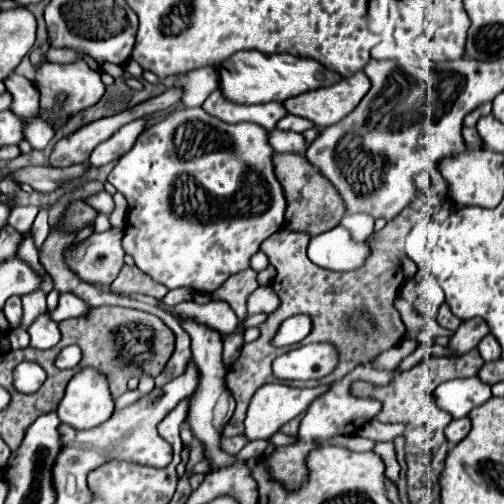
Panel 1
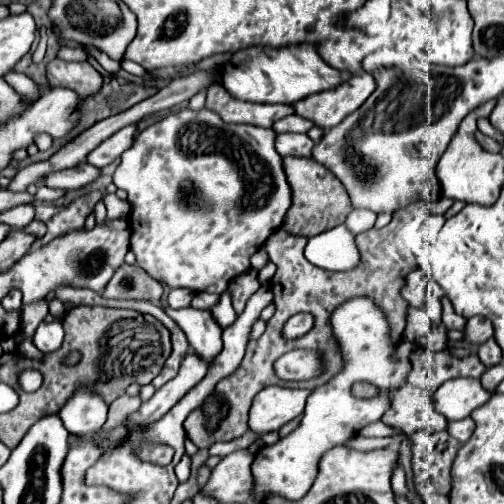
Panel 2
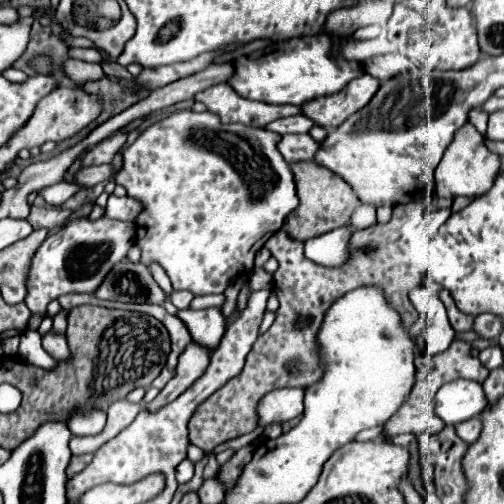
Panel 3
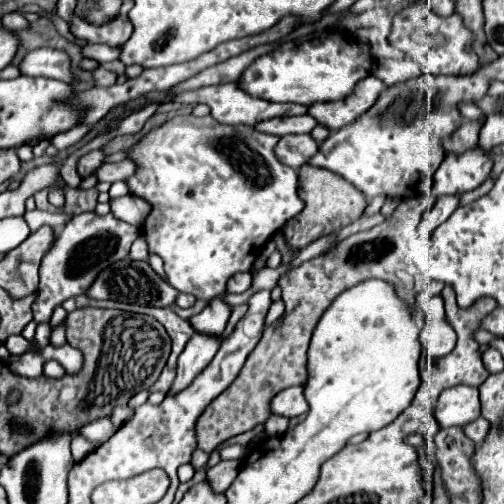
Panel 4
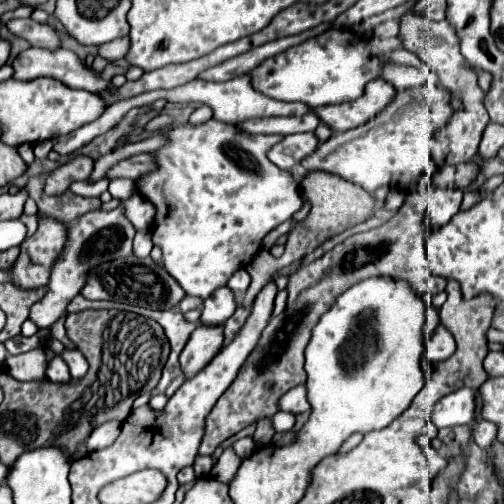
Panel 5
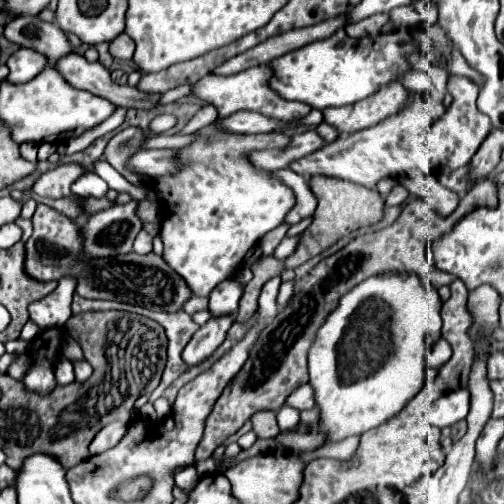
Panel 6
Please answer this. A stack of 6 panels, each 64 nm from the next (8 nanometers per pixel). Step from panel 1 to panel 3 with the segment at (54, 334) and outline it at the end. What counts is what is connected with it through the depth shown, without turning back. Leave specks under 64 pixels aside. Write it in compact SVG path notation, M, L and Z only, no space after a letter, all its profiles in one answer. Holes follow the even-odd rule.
M50 330L50 332L46 332L46 334L42 336L42 348L44 348L54 360L66 360L66 358L70 356L64 334L56 334L54 330Z

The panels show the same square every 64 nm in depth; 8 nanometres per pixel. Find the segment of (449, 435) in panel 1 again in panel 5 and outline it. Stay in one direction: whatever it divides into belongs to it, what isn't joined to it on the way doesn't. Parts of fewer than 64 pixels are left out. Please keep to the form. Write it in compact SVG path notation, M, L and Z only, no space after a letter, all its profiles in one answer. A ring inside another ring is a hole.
M478 420L476 424L472 424L472 438L474 442L482 448L488 450L492 446L492 442L496 440L496 424L488 422L488 420Z

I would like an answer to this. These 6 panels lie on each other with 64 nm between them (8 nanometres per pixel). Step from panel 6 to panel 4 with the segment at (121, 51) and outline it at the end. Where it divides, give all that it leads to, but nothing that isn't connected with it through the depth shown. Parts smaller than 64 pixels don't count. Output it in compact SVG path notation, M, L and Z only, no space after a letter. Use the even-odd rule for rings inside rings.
M88 44L88 46L82 48L84 58L92 58L92 60L96 60L100 64L116 60L118 54L120 54L120 48L108 48L104 44Z

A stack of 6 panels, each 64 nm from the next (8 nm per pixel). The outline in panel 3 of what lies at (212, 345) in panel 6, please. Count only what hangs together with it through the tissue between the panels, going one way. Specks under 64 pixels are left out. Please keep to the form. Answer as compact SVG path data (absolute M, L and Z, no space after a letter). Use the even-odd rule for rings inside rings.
M190 344L180 356L176 376L144 408L148 412L156 412L156 410L164 408L166 404L174 402L182 392L186 392L206 372L208 362L210 362L210 352L204 352L204 348L196 348L196 344Z

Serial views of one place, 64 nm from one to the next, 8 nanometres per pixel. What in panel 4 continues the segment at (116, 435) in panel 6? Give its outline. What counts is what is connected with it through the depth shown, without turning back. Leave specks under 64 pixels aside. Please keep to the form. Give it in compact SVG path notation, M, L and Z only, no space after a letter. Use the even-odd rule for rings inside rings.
M100 418L100 420L94 420L90 424L84 424L78 432L92 442L106 442L114 434L114 428L112 428L110 418Z

